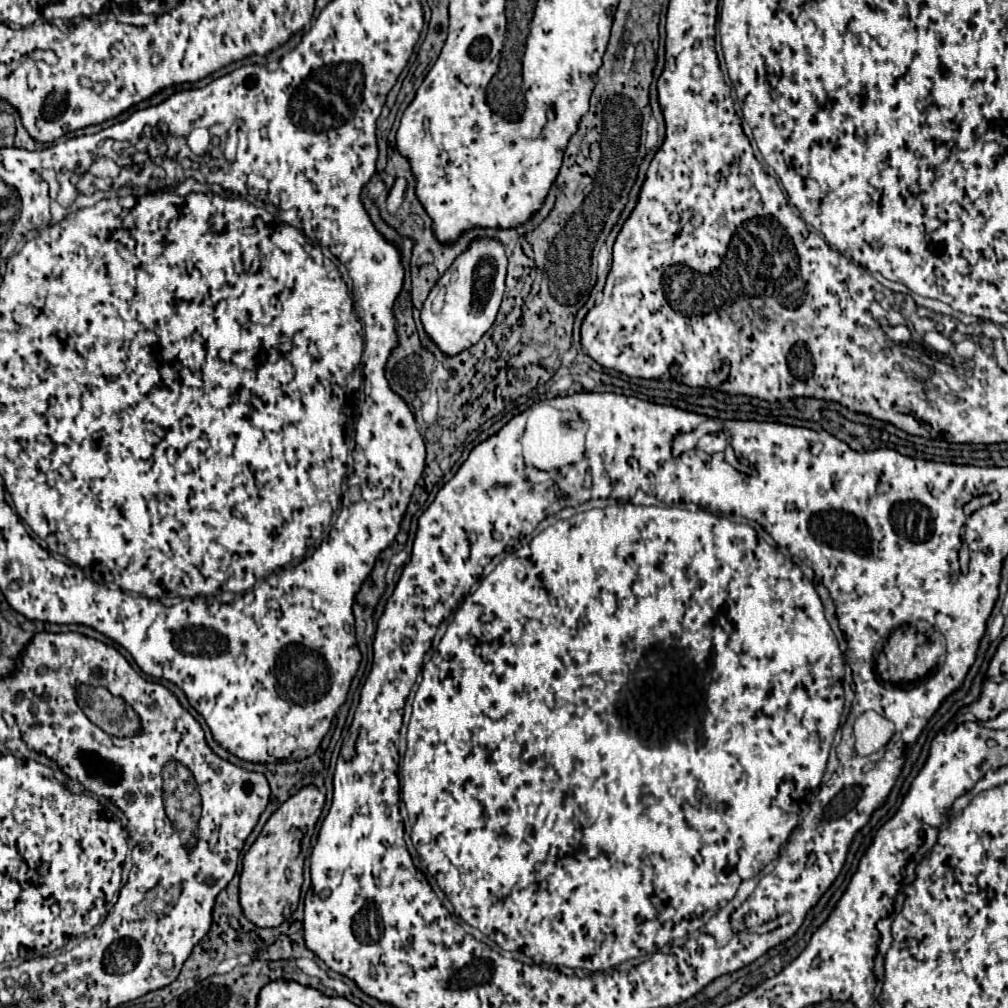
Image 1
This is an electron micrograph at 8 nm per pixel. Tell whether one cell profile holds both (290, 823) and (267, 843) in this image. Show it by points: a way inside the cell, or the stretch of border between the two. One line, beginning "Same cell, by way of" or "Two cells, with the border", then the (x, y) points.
Same cell, by way of (280, 834)

